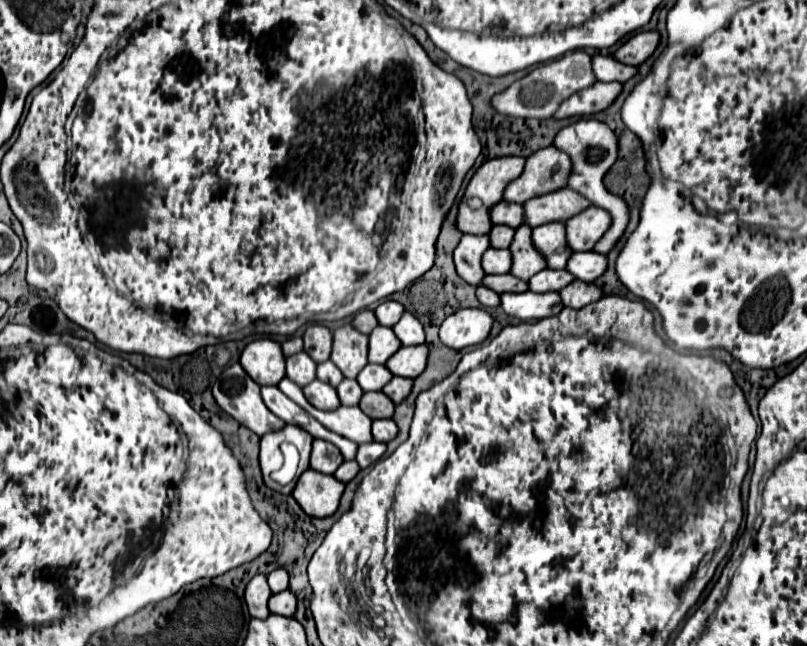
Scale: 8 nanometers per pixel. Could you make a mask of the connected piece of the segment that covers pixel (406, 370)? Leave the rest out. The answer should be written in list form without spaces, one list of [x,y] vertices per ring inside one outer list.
[[[427,345],[401,347],[389,361],[387,369],[399,377],[419,377],[427,367]]]

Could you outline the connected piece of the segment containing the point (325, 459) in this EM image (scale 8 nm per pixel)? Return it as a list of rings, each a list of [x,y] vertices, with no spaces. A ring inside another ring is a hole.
[[[321,439],[313,441],[313,451],[311,451],[311,469],[313,471],[333,475],[341,463],[343,463],[343,455],[333,443],[327,443]]]

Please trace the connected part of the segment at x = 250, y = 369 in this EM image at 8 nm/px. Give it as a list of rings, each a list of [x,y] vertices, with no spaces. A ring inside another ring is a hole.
[[[255,339],[241,353],[241,367],[259,385],[277,385],[285,377],[281,345],[271,339]]]

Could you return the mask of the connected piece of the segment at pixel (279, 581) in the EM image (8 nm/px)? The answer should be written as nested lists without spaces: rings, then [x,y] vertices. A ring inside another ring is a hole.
[[[275,569],[273,573],[267,575],[269,579],[269,587],[273,593],[281,593],[289,587],[289,573],[285,569]]]

